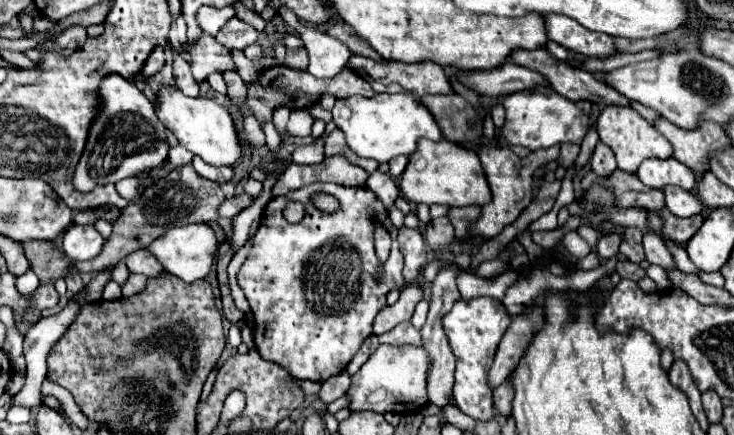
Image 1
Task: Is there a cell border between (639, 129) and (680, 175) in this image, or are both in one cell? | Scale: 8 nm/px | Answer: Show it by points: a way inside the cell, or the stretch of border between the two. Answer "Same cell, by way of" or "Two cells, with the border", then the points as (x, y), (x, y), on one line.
Two cells, with the border (636, 174), (638, 172), (639, 166), (648, 159), (658, 158), (661, 160), (666, 160), (667, 158), (672, 157)

